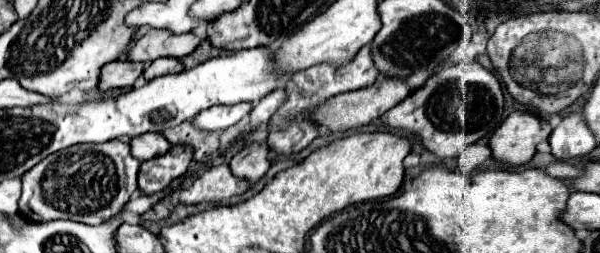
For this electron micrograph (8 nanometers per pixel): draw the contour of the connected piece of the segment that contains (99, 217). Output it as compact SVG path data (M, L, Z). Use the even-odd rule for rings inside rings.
M117 139L99 145L73 145L57 151L21 177L23 193L19 199L19 215L35 223L51 219L71 219L87 225L101 225L117 215L129 201L131 193L137 189L139 165L141 163L129 153L129 145Z

